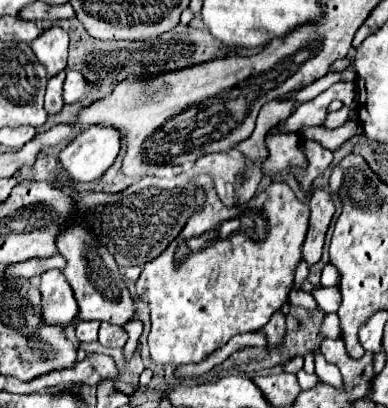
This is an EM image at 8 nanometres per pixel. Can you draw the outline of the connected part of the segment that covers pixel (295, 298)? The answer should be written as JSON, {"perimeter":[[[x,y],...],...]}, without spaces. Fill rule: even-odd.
{"perimeter":[[[293,288],[291,294],[289,294],[289,304],[301,306],[301,308],[305,308],[305,310],[317,310],[317,308],[319,308],[319,306],[317,306],[317,300],[313,298],[313,294],[297,292],[295,288]]]}

